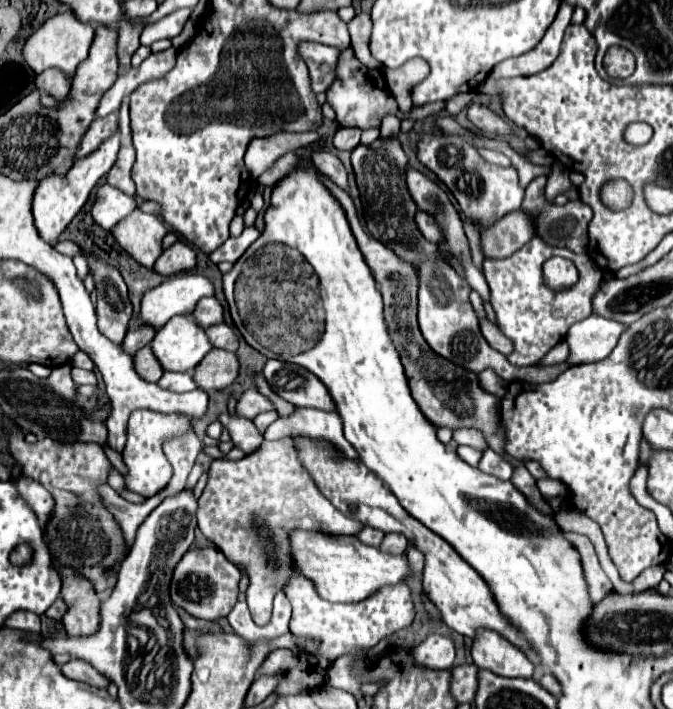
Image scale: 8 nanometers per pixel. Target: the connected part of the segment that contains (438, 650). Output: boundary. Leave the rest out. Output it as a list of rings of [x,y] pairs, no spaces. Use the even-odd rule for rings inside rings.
[[[430,633],[422,643],[412,649],[414,661],[426,669],[452,669],[454,643],[446,635]]]

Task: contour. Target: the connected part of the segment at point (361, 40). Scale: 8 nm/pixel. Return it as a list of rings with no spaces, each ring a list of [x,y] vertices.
[[[366,13],[356,15],[348,23],[348,31],[350,31],[350,37],[352,37],[352,49],[354,49],[356,59],[362,65],[366,65],[368,69],[380,69],[382,65],[368,51],[368,39],[370,39],[370,33],[372,33],[372,19],[370,19],[370,15],[366,15]]]

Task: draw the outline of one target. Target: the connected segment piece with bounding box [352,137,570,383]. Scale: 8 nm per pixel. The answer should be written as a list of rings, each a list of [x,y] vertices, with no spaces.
[[[378,137],[372,145],[358,145],[352,151],[352,167],[356,173],[356,183],[360,189],[360,199],[364,205],[364,217],[368,233],[384,243],[392,253],[402,261],[410,263],[418,275],[418,323],[426,343],[442,357],[466,367],[474,373],[480,373],[486,367],[492,367],[506,381],[528,381],[528,383],[546,383],[554,381],[570,365],[534,365],[534,367],[514,367],[502,353],[494,351],[480,333],[478,317],[470,305],[468,293],[470,285],[456,275],[456,271],[446,263],[444,257],[438,257],[438,245],[426,241],[420,233],[414,217],[418,205],[410,197],[406,185],[406,165],[408,155],[404,153],[398,137]]]

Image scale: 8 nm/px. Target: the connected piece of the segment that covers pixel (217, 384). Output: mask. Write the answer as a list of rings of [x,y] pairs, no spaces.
[[[214,349],[194,369],[194,381],[204,391],[224,389],[238,377],[238,369],[240,369],[240,363],[238,363],[236,353]]]

